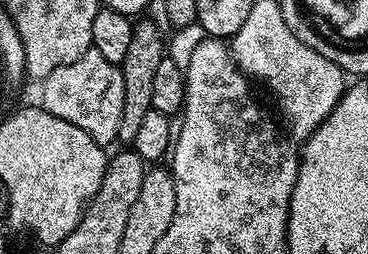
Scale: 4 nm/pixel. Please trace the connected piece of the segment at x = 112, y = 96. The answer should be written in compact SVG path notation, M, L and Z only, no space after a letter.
M94 47L88 49L81 59L68 65L57 67L50 75L42 78L42 109L51 112L59 119L81 127L96 140L96 143L107 147L119 136L121 127L121 107L125 107L125 79L120 66L109 63Z

